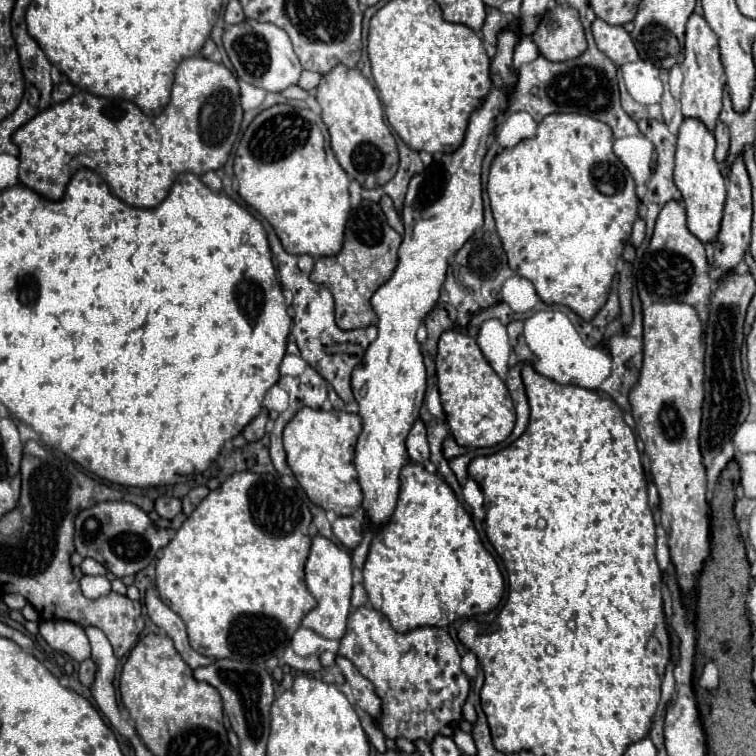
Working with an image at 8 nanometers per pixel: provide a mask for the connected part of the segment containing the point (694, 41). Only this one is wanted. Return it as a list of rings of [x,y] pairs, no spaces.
[[[691,15],[687,21],[687,37],[685,37],[685,59],[681,63],[683,71],[683,89],[681,89],[681,109],[683,117],[699,119],[709,131],[715,129],[715,121],[721,111],[721,95],[723,95],[723,63],[719,53],[719,39],[715,31],[707,25],[707,21],[699,15]]]

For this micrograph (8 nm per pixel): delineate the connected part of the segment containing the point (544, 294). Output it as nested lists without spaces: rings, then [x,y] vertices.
[[[579,113],[547,115],[539,123],[535,137],[503,149],[493,159],[487,195],[509,267],[535,285],[543,303],[565,305],[581,319],[591,321],[609,297],[609,287],[622,259],[623,247],[631,237],[639,205],[633,177],[613,153],[611,127]]]

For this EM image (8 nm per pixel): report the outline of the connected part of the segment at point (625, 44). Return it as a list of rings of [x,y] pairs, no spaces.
[[[603,19],[593,21],[593,37],[601,53],[605,53],[615,65],[627,61],[639,61],[639,53],[623,27],[611,27]]]

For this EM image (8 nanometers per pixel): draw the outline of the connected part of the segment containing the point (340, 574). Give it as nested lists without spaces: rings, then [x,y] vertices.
[[[315,535],[311,539],[311,551],[309,559],[305,563],[305,583],[309,593],[315,597],[317,607],[311,609],[303,617],[303,627],[315,629],[321,637],[327,639],[341,639],[345,633],[345,623],[351,607],[351,555],[335,545],[331,539]]]

